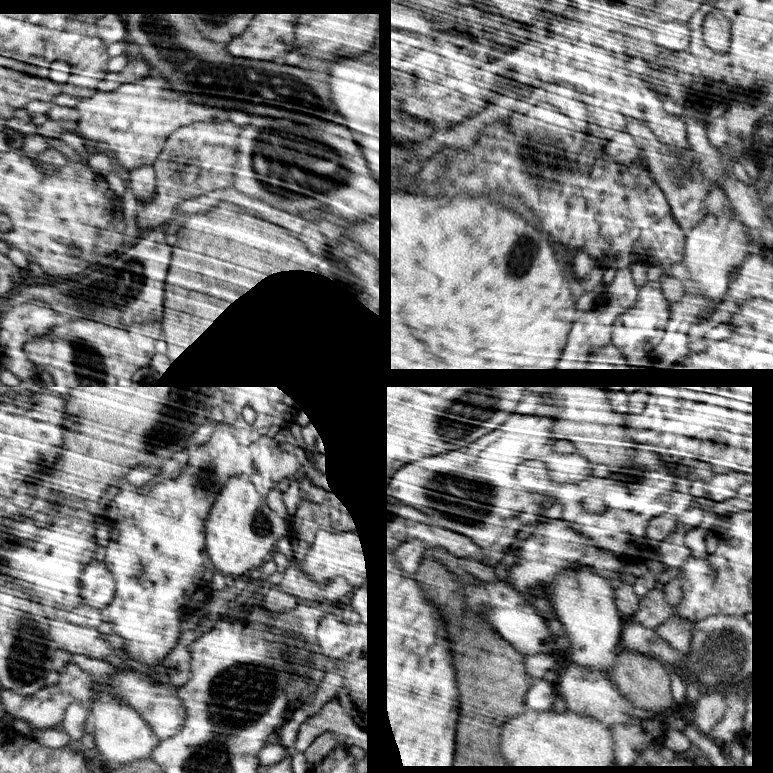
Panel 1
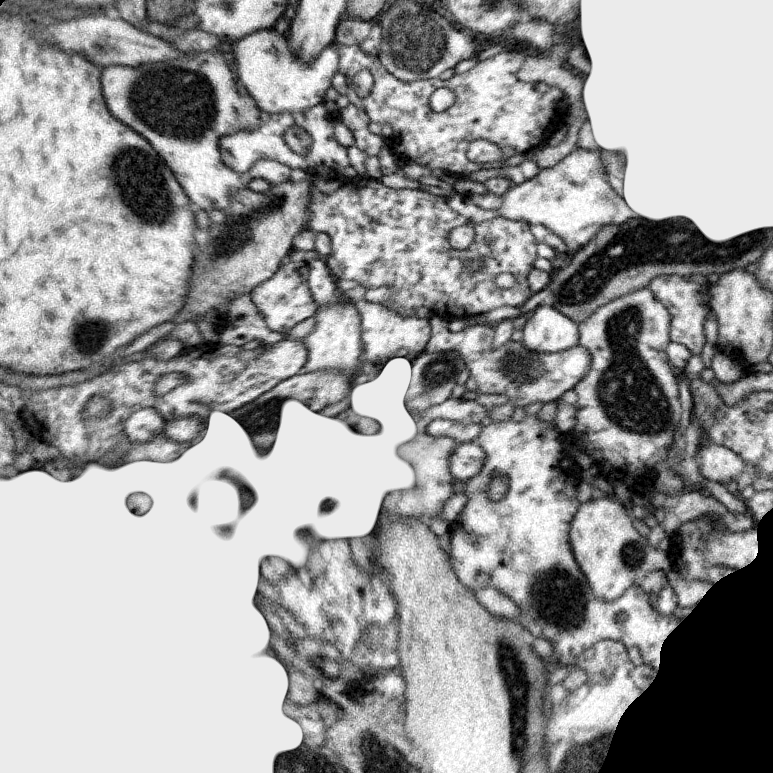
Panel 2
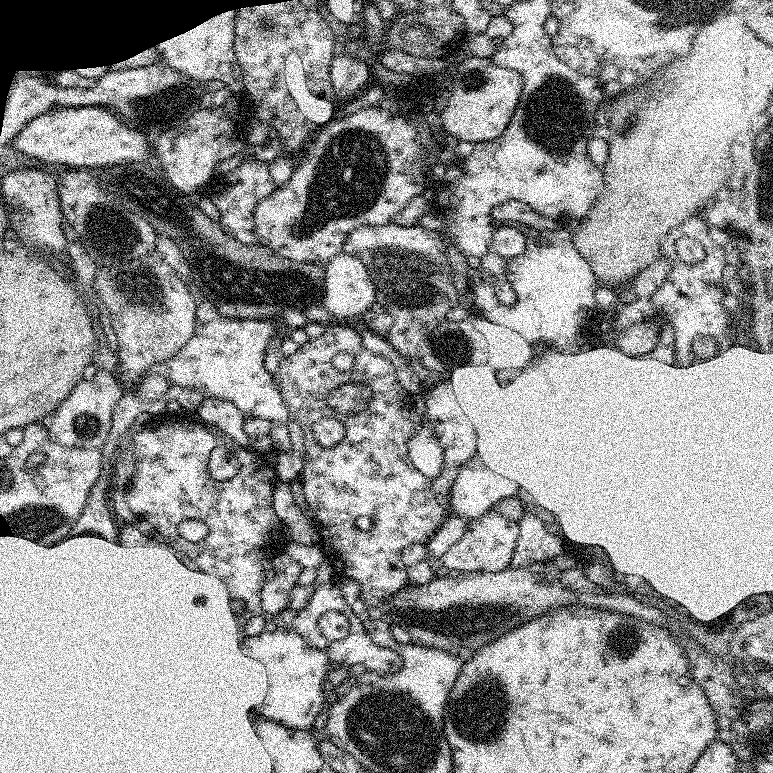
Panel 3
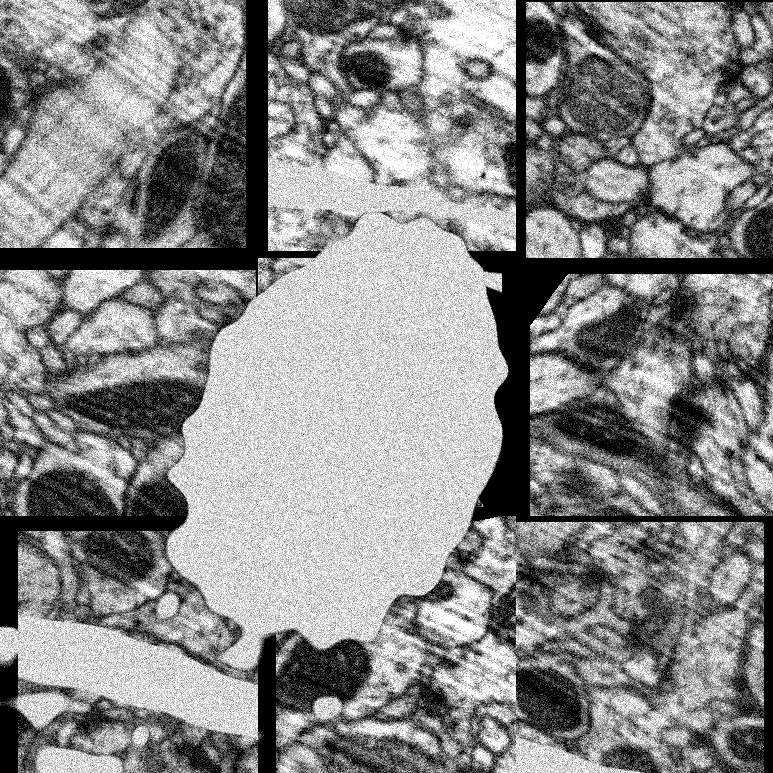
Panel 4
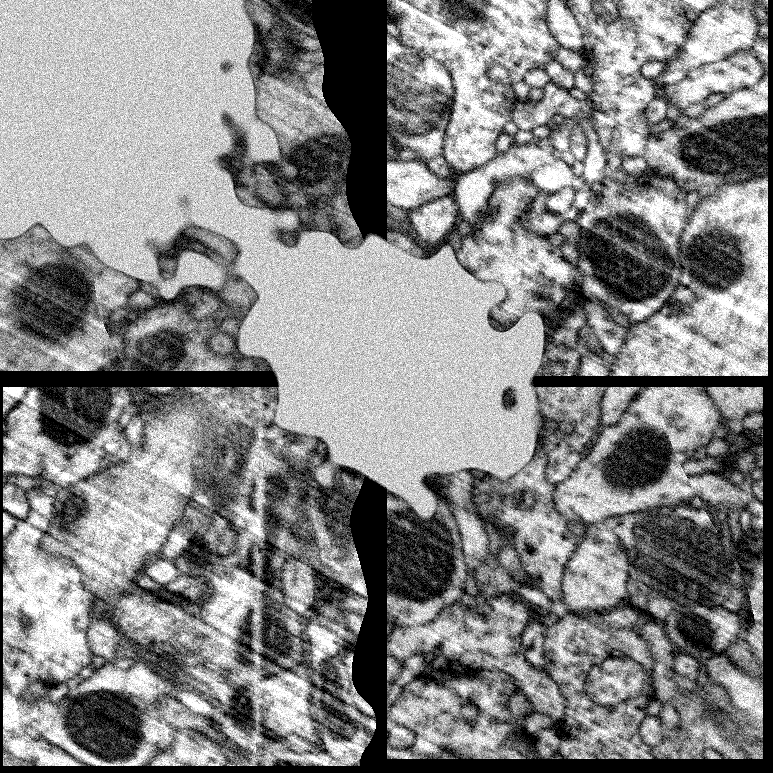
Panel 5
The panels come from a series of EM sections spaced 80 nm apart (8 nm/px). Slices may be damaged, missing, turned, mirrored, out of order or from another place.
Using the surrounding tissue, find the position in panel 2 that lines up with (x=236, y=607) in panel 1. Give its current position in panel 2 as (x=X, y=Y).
(x=613, y=473)

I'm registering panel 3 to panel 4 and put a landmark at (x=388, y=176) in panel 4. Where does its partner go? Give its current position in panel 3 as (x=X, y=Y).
(x=457, y=452)

